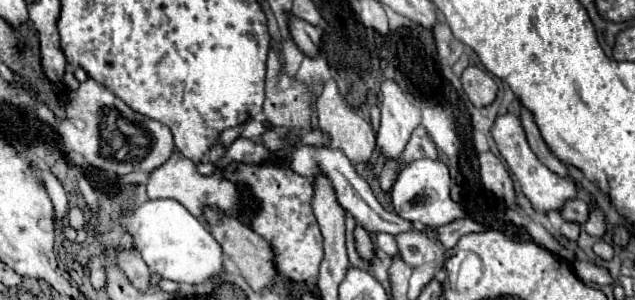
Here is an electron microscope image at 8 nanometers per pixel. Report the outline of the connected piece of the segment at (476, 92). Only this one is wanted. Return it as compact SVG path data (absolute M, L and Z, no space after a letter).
M474 65L464 69L462 89L476 107L490 105L494 101L496 93L498 93L498 87L496 87L494 79L486 71L482 71L482 69L474 67Z

